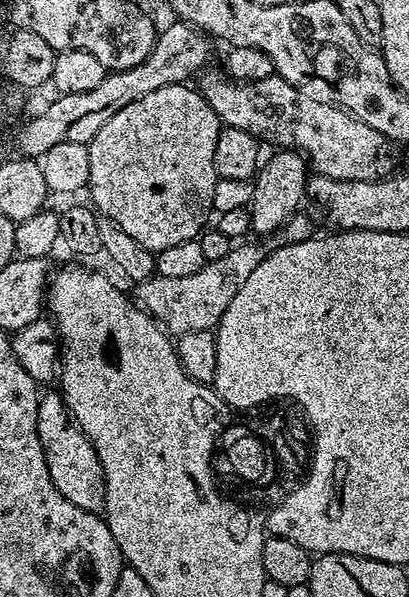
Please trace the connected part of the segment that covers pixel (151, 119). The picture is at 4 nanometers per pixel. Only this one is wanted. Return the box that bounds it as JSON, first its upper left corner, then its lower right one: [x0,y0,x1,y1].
[88,84,222,252]

